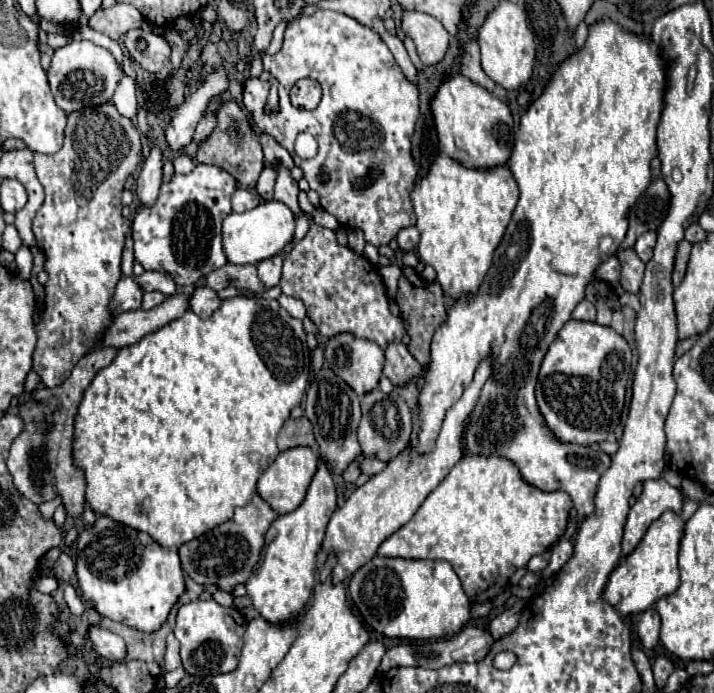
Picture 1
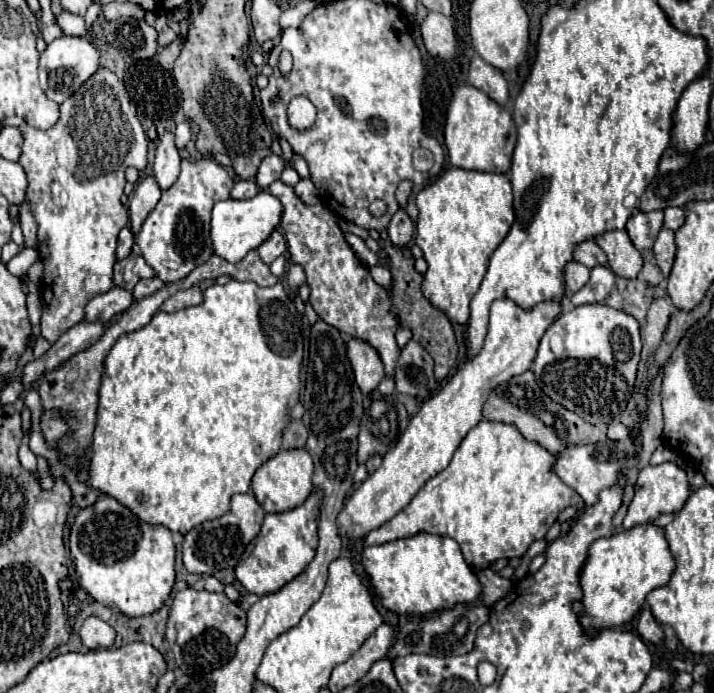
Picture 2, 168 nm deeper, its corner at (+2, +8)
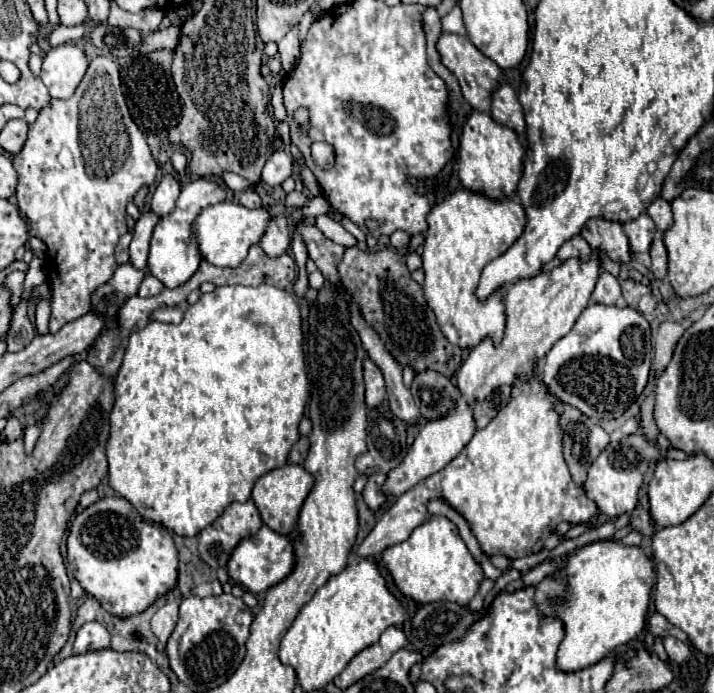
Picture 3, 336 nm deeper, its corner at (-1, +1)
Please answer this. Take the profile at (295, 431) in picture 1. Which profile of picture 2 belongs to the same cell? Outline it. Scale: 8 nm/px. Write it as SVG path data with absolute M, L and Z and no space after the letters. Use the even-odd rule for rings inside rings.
M293 420L285 434L283 434L283 448L285 450L293 450L293 448L303 448L305 446L305 440L307 440L307 430L303 426L301 420Z

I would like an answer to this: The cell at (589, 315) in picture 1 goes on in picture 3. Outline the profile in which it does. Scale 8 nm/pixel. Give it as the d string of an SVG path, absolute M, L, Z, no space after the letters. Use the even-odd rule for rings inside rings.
M604 271L598 277L598 283L596 283L596 287L594 287L592 295L590 295L590 301L604 303L604 305L614 305L620 295L622 295L622 291L620 291L620 285L618 285L616 277Z

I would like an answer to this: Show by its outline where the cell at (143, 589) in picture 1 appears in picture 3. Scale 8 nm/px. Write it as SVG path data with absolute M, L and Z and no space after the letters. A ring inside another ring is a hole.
M104 497L76 515L68 533L68 563L82 589L96 597L104 609L116 617L132 617L146 611L156 599L164 597L178 581L178 551L172 535L158 523L148 523L122 497Z

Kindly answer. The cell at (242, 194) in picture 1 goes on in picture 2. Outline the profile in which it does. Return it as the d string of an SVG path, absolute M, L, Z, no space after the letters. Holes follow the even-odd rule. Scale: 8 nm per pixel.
M237 180L231 190L231 198L253 198L257 192L259 186L253 180Z

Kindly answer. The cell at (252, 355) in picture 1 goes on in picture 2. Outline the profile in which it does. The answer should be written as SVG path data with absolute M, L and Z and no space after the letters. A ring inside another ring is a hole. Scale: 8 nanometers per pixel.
M231 280L223 286L213 284L203 292L203 302L199 306L181 308L171 314L157 312L147 326L119 336L109 356L105 358L103 382L99 390L97 426L91 444L91 468L89 468L91 486L125 504L133 514L141 516L141 520L149 524L161 524L171 532L187 534L197 524L223 516L229 510L231 496L247 492L255 470L281 450L281 436L289 424L289 410L299 402L301 358L303 358L301 314L297 312L293 300L289 298L281 282L267 288L261 288L255 282L239 282L239 280Z

